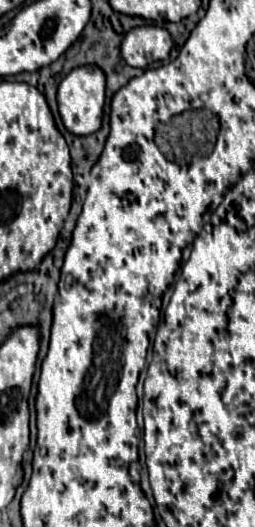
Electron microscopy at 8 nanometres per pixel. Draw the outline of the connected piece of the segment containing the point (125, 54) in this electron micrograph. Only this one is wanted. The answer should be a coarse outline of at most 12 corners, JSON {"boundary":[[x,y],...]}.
{"boundary":[[155,25],[133,27],[121,57],[145,69],[145,57],[167,59],[173,39]]}

